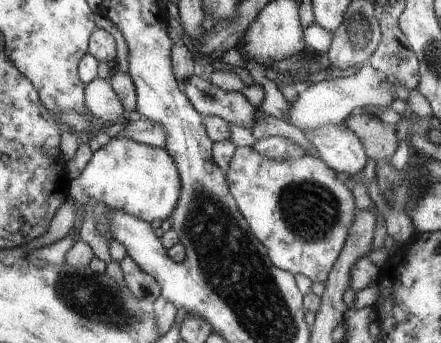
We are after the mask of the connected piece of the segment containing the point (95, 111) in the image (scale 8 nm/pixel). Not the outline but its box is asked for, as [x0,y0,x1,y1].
[86,76,124,125]

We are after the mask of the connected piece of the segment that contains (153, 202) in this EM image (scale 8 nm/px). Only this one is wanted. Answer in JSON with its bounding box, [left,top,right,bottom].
[70,135,183,223]

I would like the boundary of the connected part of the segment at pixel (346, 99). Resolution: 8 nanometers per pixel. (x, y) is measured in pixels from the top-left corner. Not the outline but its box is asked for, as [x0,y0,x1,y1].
[288,64,394,130]

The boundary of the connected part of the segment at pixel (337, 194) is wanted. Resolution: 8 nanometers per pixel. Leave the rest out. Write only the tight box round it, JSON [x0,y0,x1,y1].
[226,147,356,282]

